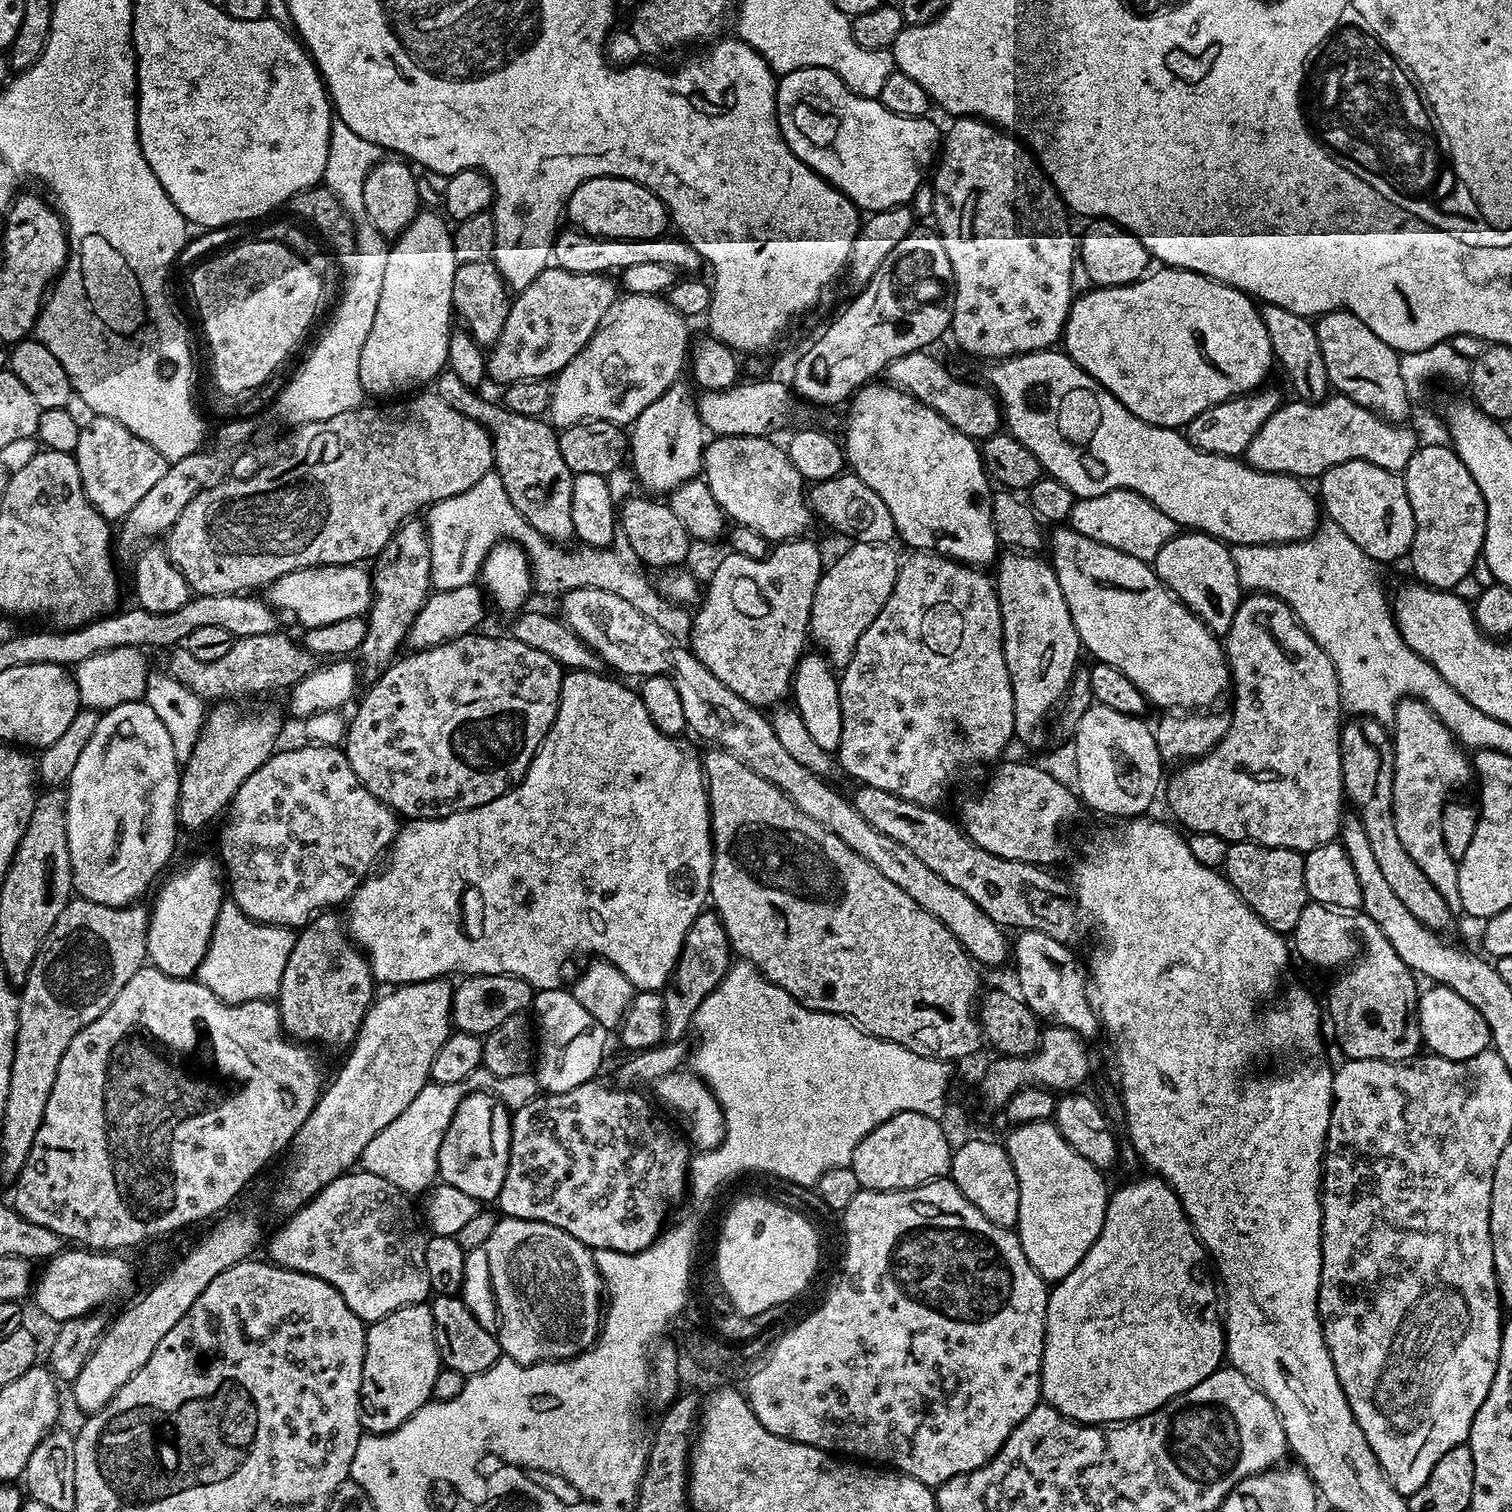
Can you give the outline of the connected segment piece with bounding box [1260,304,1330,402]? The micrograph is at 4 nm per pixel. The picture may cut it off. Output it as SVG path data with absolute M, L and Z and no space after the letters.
M1264 304L1260 317L1270 334L1273 357L1284 367L1288 380L1297 397L1309 402L1319 402L1329 395L1330 385L1326 374L1326 362L1322 362L1322 346L1318 342L1315 323L1309 317L1299 316L1290 310L1282 310L1277 304Z

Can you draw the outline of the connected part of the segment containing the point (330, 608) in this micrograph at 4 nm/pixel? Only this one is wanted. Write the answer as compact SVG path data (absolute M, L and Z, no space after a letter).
M321 564L314 568L299 568L293 572L287 572L267 585L266 600L277 613L289 612L296 616L301 624L301 629L307 630L314 627L329 626L331 623L339 622L342 619L363 617L372 606L372 572L360 564Z

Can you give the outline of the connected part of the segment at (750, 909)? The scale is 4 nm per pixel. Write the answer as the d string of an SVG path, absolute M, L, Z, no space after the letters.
M713 747L712 752L704 752L702 763L704 765L704 779L708 790L708 808L712 812L712 881L708 887L711 907L716 917L722 922L722 926L728 935L728 941L732 944L733 953L741 961L753 964L771 984L777 984L786 994L790 994L803 1008L809 1008L815 1012L825 1012L835 1016L844 1016L851 1020L858 1028L863 1028L871 1036L877 1036L880 1040L889 1040L898 1046L906 1046L906 1050L914 1050L914 1054L931 1056L937 1060L957 1062L972 1056L982 1045L981 1026L978 1019L978 993L980 988L980 976L975 972L974 961L967 950L954 938L950 930L934 914L922 910L890 878L882 878L879 870L874 870L866 858L854 854L838 834L826 830L822 822L814 822L814 818L802 814L786 798L778 786L766 782L750 766L746 766L734 754L725 752L724 749Z

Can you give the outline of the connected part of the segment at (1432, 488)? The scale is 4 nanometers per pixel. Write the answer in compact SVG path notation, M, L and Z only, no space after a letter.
M1447 443L1428 444L1417 447L1416 453L1404 467L1402 479L1406 486L1406 494L1410 498L1410 510L1414 510L1414 542L1410 553L1412 572L1417 581L1427 584L1429 588L1452 590L1464 579L1473 575L1477 560L1484 551L1484 531L1486 530L1486 502L1482 498L1482 490L1478 490L1478 482L1470 478L1470 470L1458 458Z

